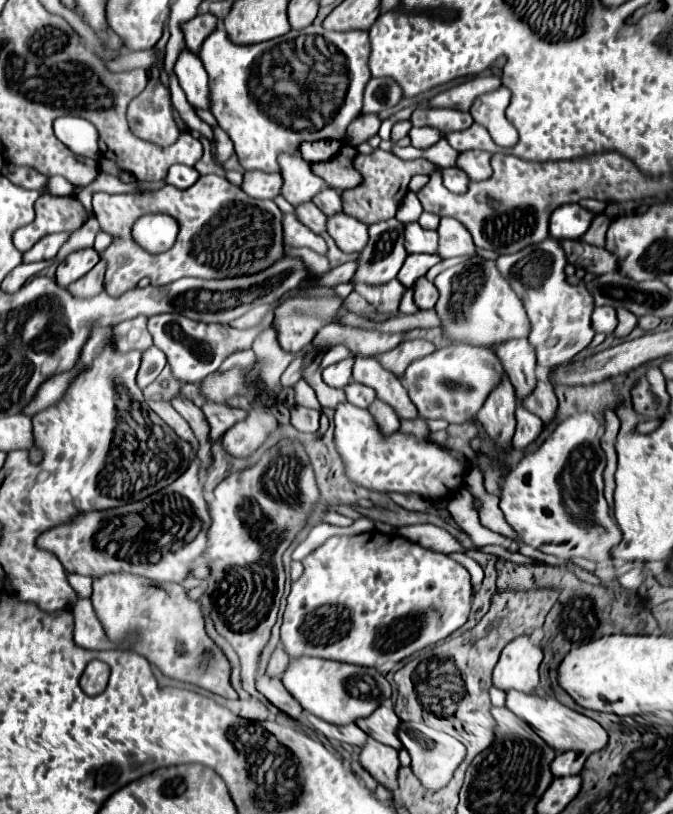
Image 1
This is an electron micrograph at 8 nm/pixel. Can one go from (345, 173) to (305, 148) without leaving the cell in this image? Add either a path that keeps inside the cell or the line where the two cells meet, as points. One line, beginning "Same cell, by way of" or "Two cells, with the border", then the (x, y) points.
Two cells, with the border (311, 164), (321, 163), (324, 161), (330, 161), (330, 159), (334, 159), (334, 157), (336, 157), (336, 155), (340, 153), (344, 143)

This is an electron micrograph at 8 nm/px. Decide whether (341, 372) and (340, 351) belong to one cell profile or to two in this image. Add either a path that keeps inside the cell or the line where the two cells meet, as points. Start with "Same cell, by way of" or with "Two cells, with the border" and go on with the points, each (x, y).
Two cells, with the border (320, 373), (324, 371), (326, 367), (330, 367), (330, 365), (335, 365), (340, 361), (344, 361), (344, 359), (354, 359)

